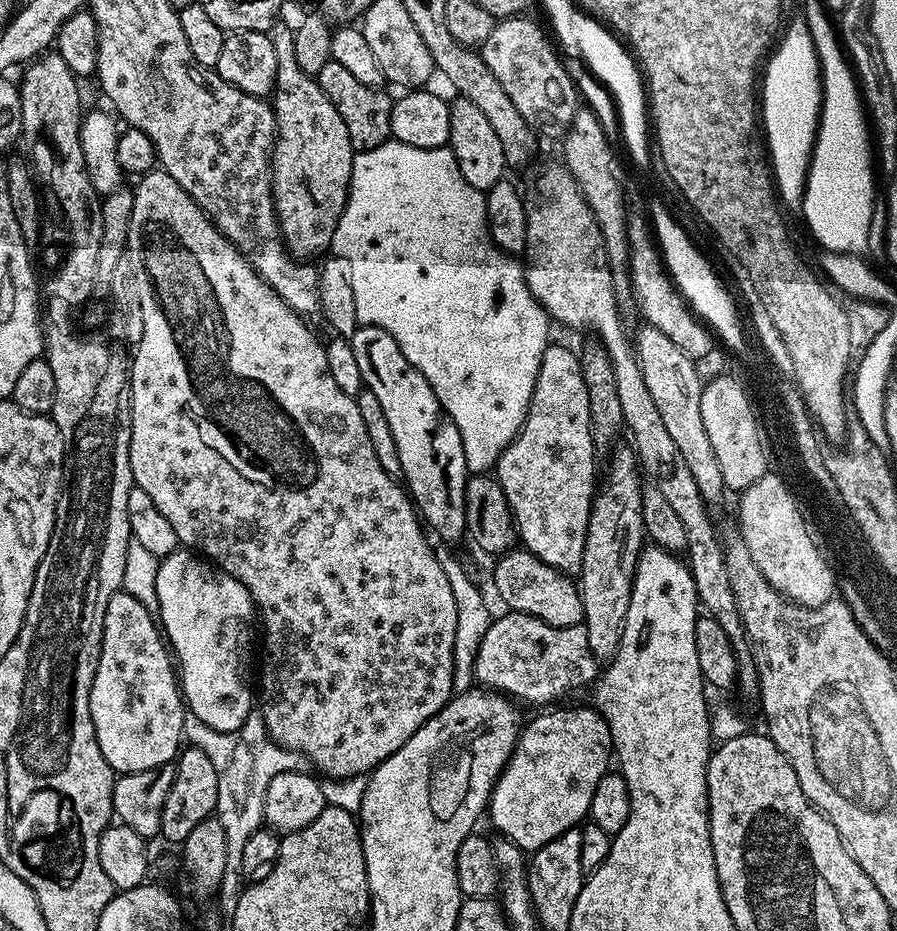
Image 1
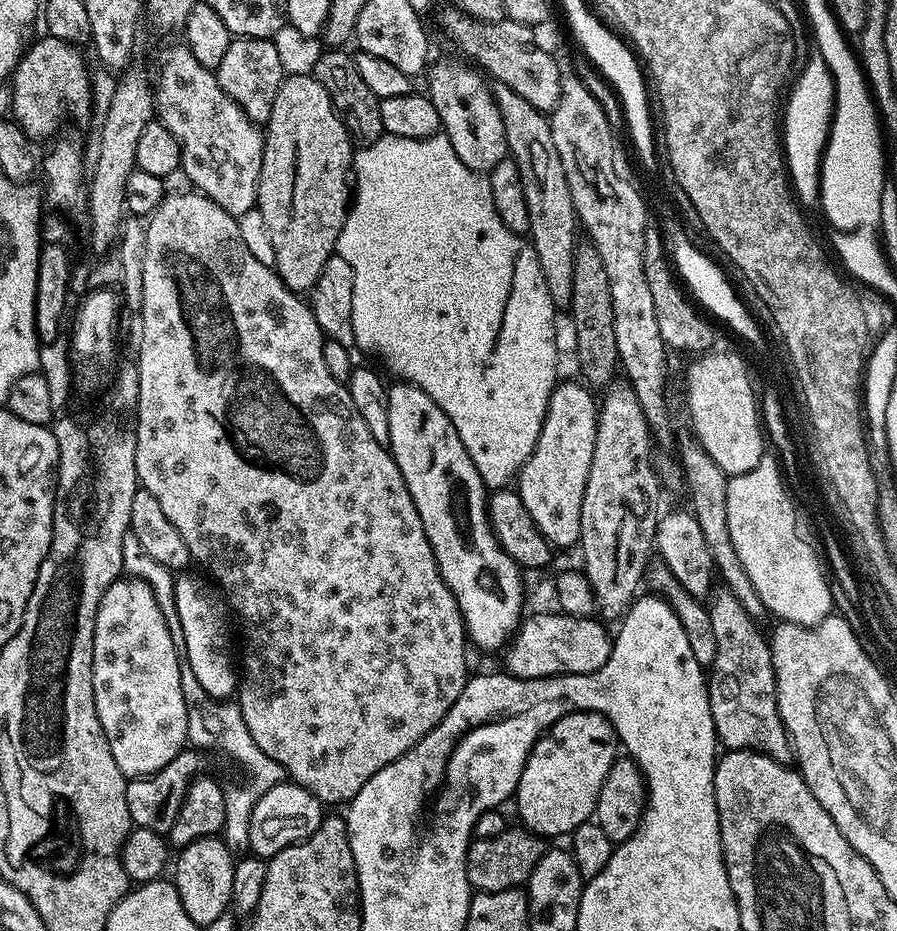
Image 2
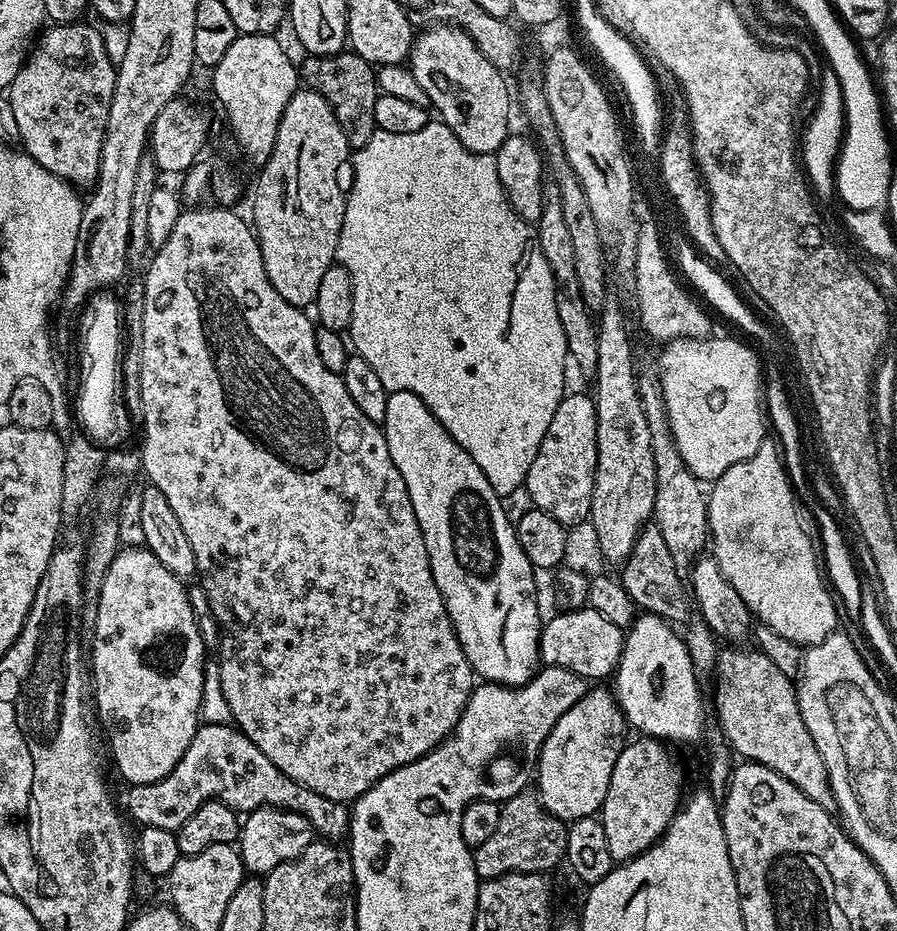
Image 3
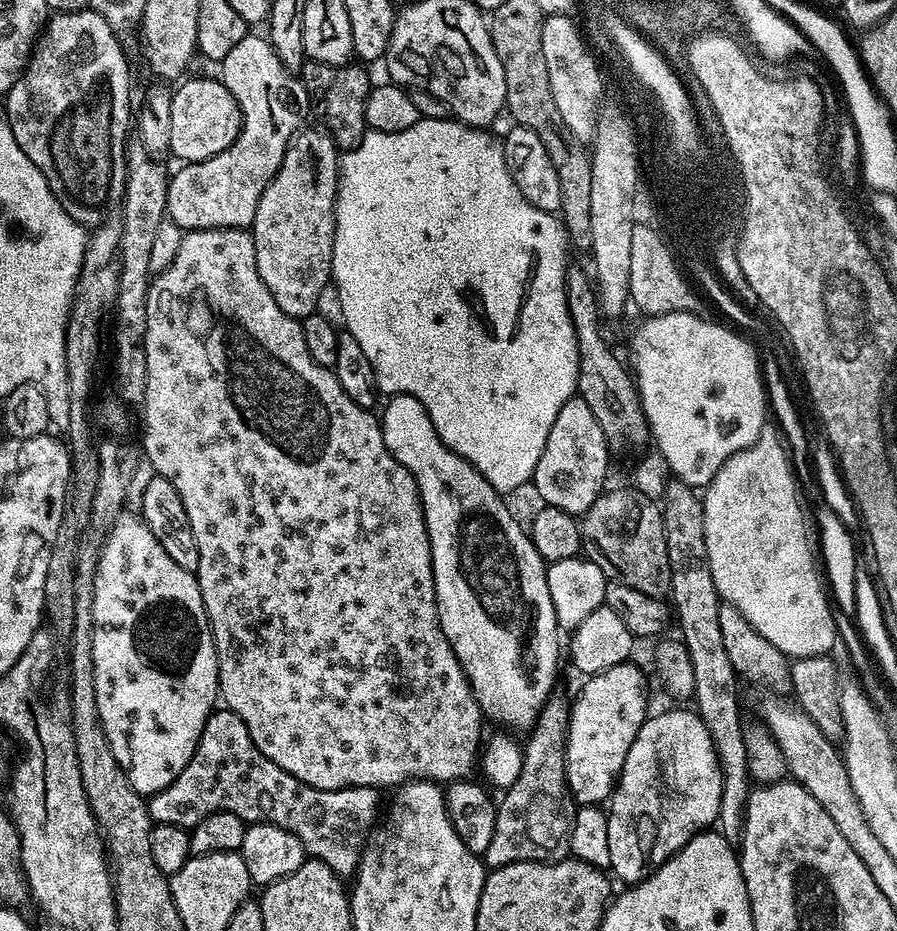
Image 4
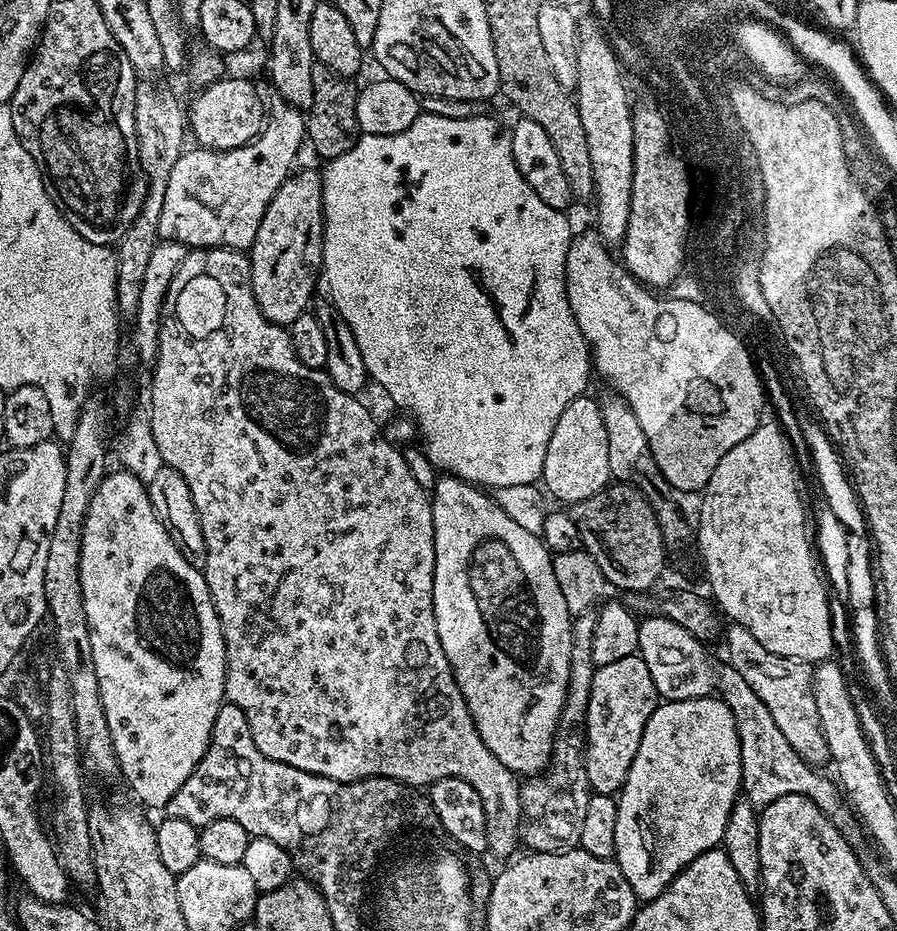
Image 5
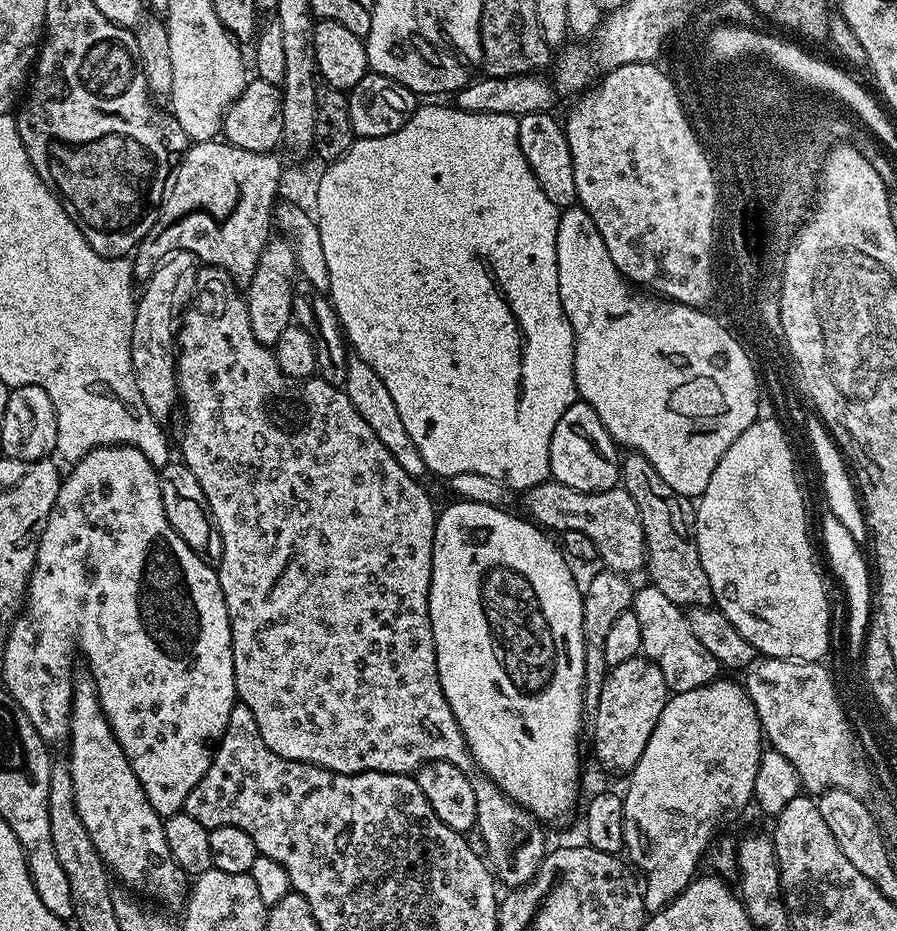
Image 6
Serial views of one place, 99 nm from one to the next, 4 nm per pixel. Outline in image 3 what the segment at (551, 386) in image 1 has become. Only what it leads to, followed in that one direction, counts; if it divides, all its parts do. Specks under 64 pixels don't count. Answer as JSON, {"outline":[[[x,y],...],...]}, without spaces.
{"outline":[[[580,392],[565,395],[554,410],[550,430],[546,430],[534,462],[530,462],[526,493],[531,503],[566,526],[589,519],[597,458],[595,399]]]}

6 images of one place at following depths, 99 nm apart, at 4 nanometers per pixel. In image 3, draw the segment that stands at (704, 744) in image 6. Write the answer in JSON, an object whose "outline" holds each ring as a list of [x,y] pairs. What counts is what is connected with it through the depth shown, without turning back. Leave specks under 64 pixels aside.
{"outline":[[[636,738],[633,742],[625,743],[623,750],[618,754],[618,762],[614,762],[614,774],[610,774],[610,790],[606,794],[604,799],[604,806],[600,809],[598,813],[598,818],[604,824],[604,829],[606,830],[606,842],[610,842],[610,854],[612,855],[613,861],[616,862],[627,862],[633,860],[635,856],[641,856],[647,848],[651,848],[665,832],[668,831],[668,827],[671,826],[673,818],[676,816],[677,812],[680,811],[682,807],[682,795],[680,796],[680,791],[684,788],[684,772],[680,769],[680,764],[663,748],[661,741],[656,738]]]}

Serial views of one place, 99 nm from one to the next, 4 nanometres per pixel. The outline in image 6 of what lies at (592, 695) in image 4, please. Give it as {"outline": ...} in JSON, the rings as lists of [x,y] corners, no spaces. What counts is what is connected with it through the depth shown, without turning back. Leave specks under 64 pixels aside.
{"outline":[[[643,655],[634,657],[630,662],[622,662],[611,669],[602,686],[602,698],[598,698],[598,706],[594,709],[596,716],[596,760],[604,768],[612,772],[631,773],[632,767],[642,758],[642,750],[646,750],[646,742],[650,742],[650,734],[654,734],[654,726],[658,726],[658,718],[670,698],[666,678],[662,678],[662,670],[658,670],[655,662]]]}

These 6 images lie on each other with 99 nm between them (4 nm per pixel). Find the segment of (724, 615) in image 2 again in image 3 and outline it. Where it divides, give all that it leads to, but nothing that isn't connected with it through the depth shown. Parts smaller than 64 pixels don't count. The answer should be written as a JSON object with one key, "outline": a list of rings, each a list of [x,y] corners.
{"outline":[[[748,646],[725,647],[728,649],[716,657],[716,716],[729,749],[745,761],[782,774],[818,806],[835,809],[826,762],[822,762],[822,754],[818,754],[818,746],[814,746],[814,738],[802,720],[793,677],[778,670],[759,647],[744,647]]]}

